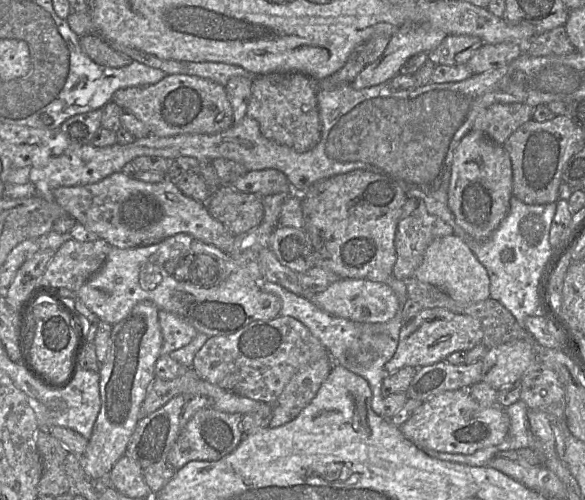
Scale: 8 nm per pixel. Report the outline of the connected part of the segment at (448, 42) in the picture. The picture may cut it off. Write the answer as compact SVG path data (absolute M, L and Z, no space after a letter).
M449 35L431 52L431 59L436 65L465 64L483 44L475 36Z

